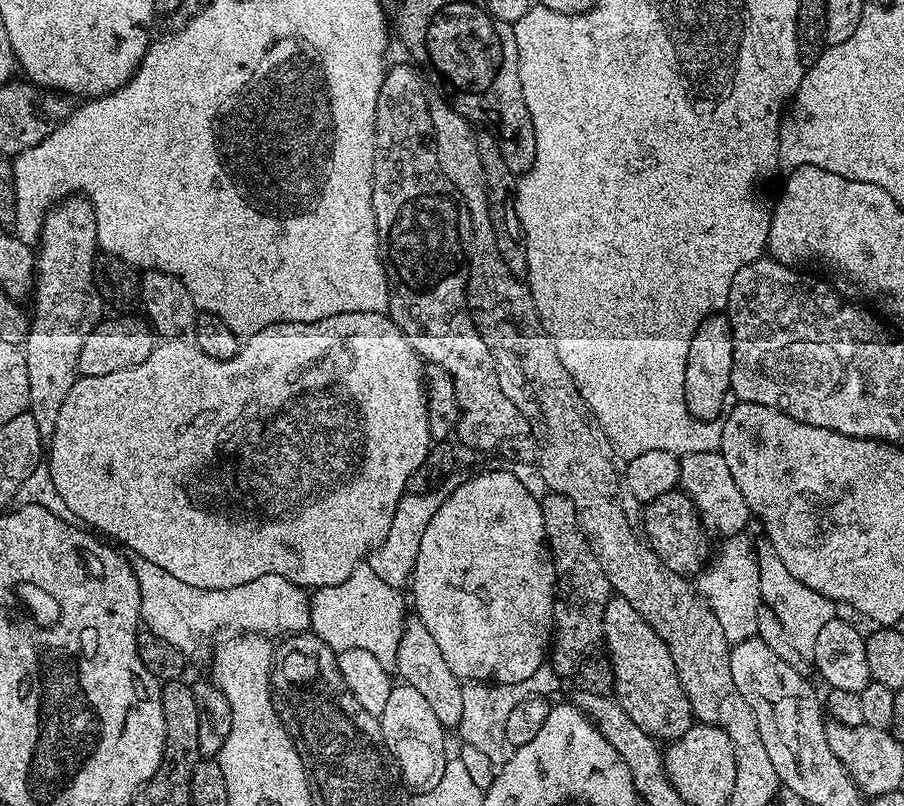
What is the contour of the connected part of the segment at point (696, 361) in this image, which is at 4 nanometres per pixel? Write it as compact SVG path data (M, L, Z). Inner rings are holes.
M724 314L707 316L698 326L698 330L694 330L694 338L690 338L690 354L686 358L686 406L697 422L715 421L712 419L725 411L724 399L729 399L730 396L733 361L732 323Z

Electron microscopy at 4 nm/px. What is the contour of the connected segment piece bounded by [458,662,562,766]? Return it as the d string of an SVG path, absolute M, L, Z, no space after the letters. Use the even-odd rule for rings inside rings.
M545 662L526 678L526 682L510 682L509 684L497 684L495 682L468 682L462 688L462 718L458 727L460 740L470 746L478 746L490 762L498 766L510 762L514 751L510 738L506 738L506 718L510 718L510 710L518 706L518 702L529 700L537 694L549 694L560 688L562 677L560 673L552 669L551 663Z

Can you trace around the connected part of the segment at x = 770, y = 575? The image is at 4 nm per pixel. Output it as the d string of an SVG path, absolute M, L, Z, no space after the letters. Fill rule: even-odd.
M757 539L755 545L760 599L786 626L786 632L795 649L811 658L814 654L814 642L818 642L818 634L822 626L826 626L826 622L830 622L837 615L837 605L830 598L818 594L818 590L810 590L810 586L798 582L798 578L794 578L794 574L790 574L790 570L782 566L782 558L778 558L768 539Z

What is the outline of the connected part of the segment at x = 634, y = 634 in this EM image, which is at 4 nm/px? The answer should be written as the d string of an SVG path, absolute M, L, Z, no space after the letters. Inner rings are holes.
M613 594L606 602L604 615L603 647L614 670L614 698L630 714L637 726L642 726L657 742L671 742L682 738L694 723L690 698L682 690L678 670L674 670L674 658L666 650L666 642L654 634L650 622L626 602L626 598Z

